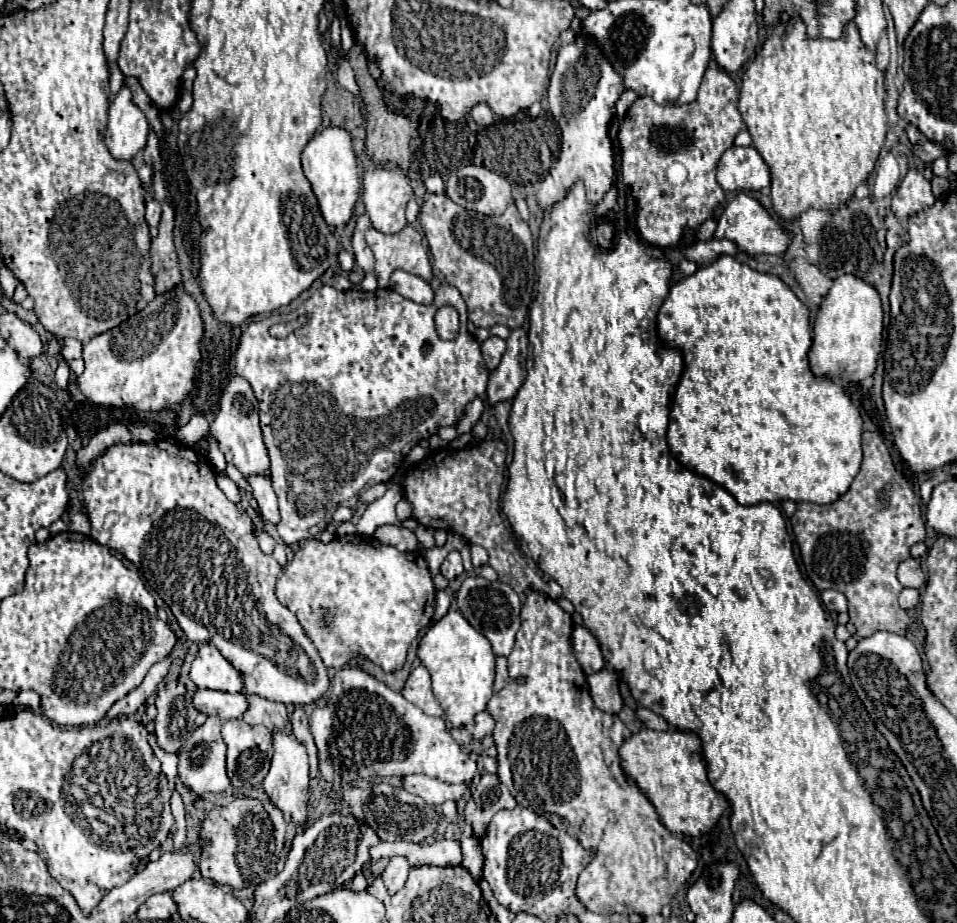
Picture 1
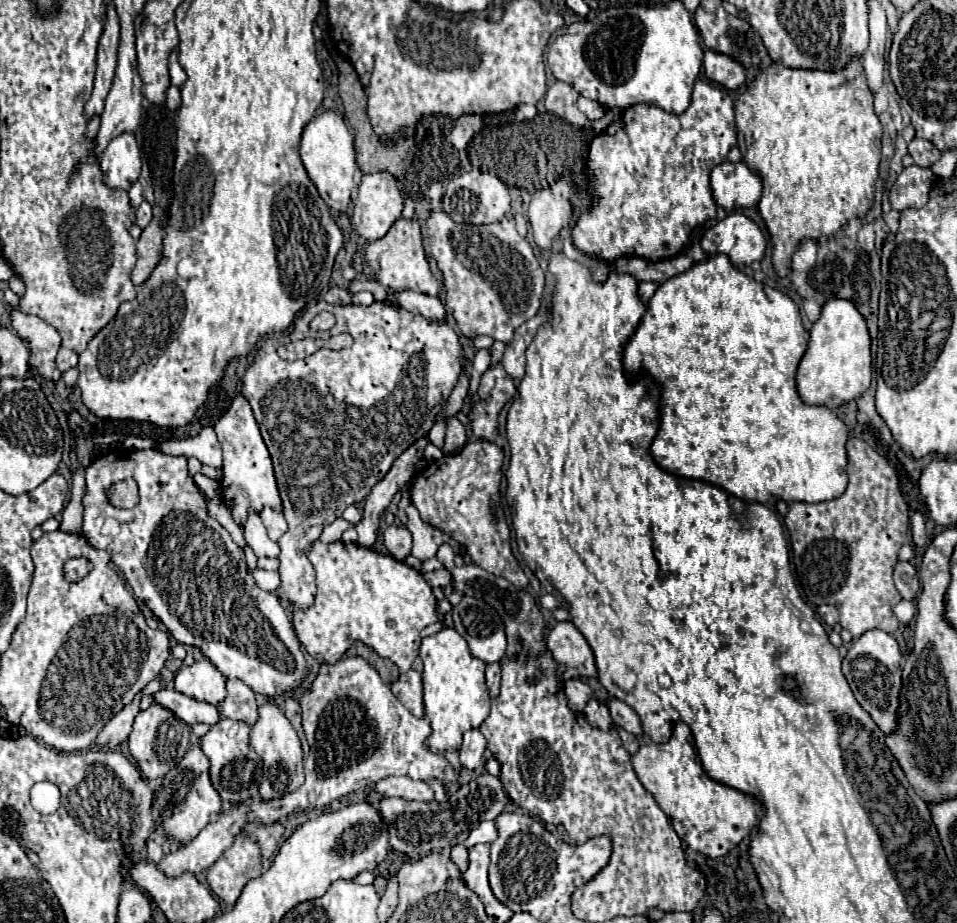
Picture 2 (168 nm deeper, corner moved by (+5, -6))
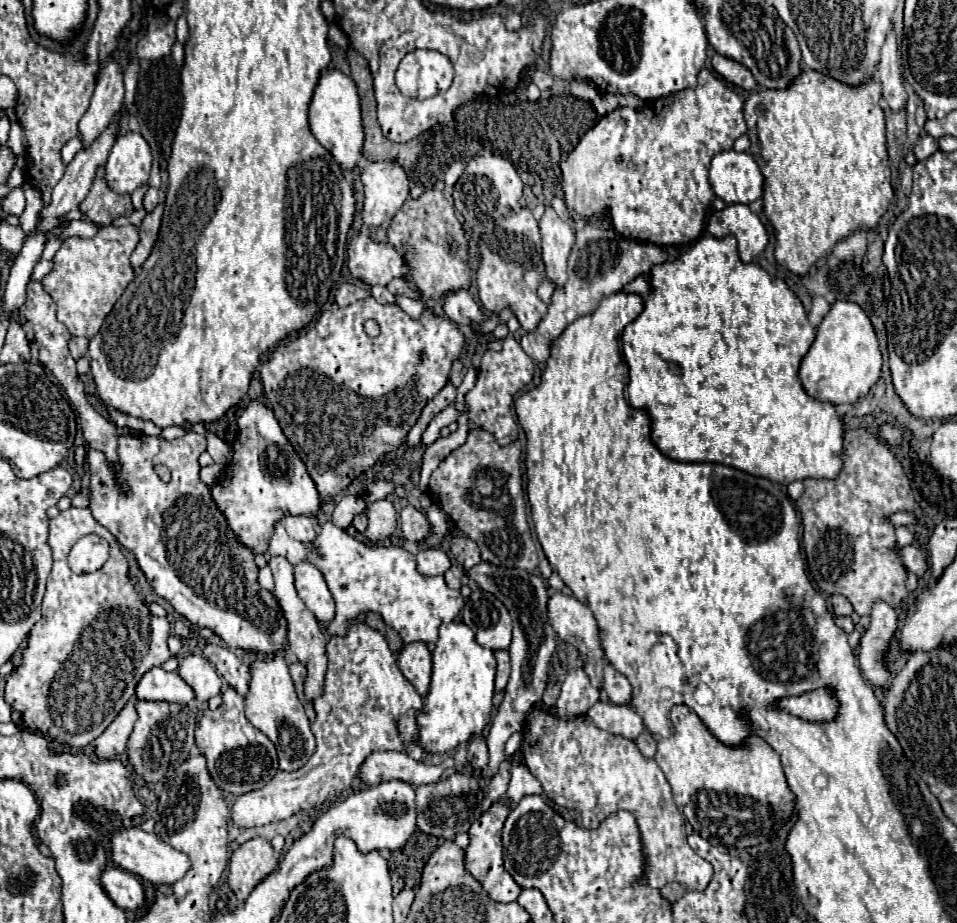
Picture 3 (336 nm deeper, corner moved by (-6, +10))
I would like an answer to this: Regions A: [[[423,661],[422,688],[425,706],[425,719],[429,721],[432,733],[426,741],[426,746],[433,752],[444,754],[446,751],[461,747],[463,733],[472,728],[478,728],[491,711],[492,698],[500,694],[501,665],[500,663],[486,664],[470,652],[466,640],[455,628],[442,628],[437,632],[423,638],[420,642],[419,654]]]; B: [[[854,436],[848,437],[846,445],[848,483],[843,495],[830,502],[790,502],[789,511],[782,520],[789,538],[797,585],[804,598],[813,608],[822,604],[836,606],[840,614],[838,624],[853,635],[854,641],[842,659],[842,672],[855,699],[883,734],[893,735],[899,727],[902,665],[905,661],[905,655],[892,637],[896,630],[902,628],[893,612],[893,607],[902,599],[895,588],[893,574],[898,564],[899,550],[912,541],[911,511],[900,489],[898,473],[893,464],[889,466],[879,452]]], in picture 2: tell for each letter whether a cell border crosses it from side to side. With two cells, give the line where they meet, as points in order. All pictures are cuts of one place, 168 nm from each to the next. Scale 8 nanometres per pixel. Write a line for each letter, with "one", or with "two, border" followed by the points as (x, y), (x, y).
A: two, border (488, 665), (485, 668), (485, 683), (488, 695), (491, 698)
B: two, border (891, 635), (886, 631), (876, 628), (869, 629), (854, 639)

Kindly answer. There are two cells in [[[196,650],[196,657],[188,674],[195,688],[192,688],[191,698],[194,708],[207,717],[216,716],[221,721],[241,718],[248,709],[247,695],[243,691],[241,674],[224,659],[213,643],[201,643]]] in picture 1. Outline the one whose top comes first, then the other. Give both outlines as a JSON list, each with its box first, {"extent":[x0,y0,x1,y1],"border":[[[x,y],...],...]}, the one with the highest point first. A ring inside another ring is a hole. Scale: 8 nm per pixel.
[{"extent":[188,643,243,694],"border":[[[201,643],[188,674],[197,689],[208,689],[236,694],[243,692],[241,674],[224,659],[213,643]]]},{"extent":[192,688,248,721],"border":[[[192,688],[194,708],[207,717],[216,716],[221,721],[241,718],[248,709],[247,695],[243,692],[230,694],[217,690]]]}]

